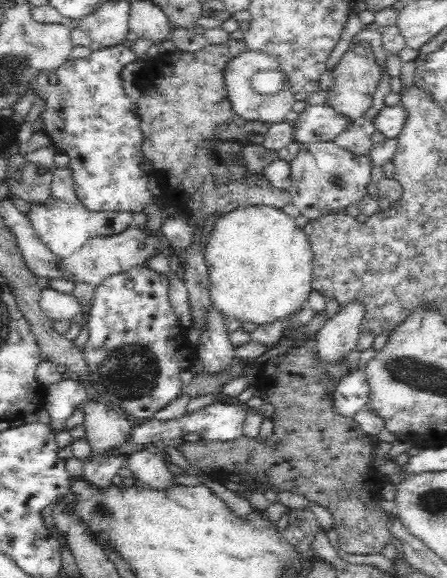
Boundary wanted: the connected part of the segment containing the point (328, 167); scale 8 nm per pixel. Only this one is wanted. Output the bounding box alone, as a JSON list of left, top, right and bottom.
[288,141,373,220]

